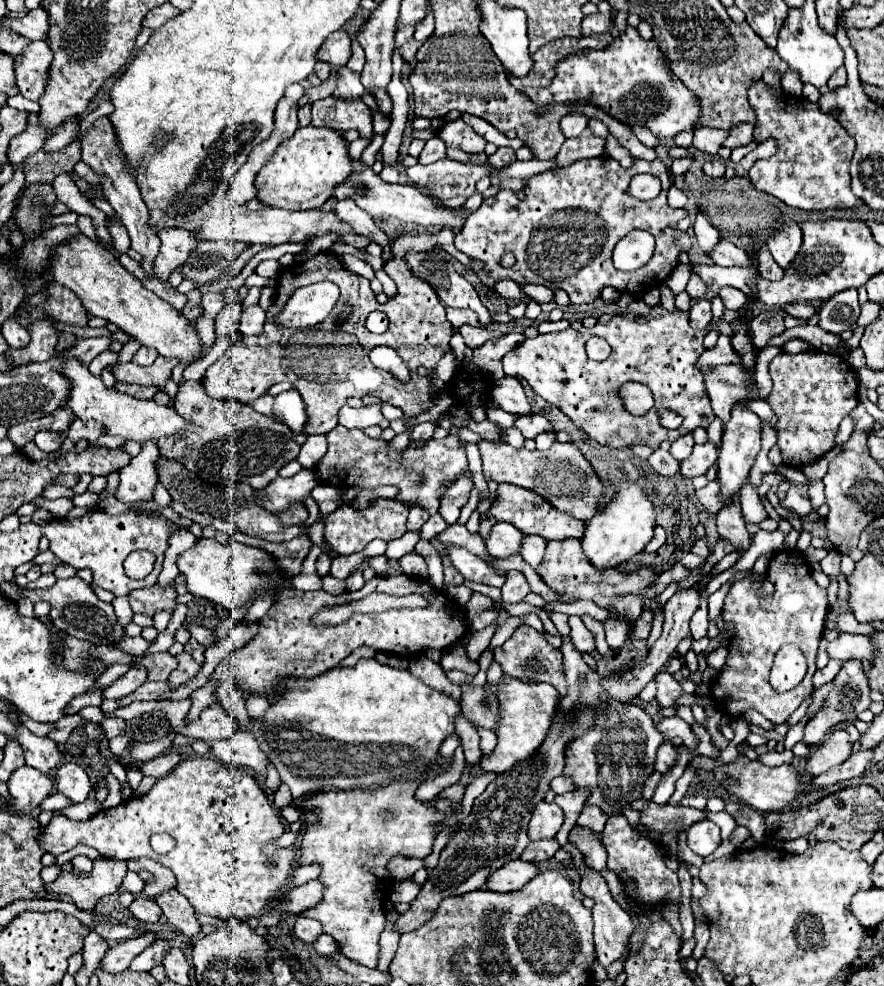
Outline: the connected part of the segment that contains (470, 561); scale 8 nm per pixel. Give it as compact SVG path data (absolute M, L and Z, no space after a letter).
M446 544L446 552L450 558L450 566L454 566L466 580L488 584L488 586L498 586L498 588L504 584L502 574L498 574L494 568L486 566L486 562L480 556L468 552L464 546Z

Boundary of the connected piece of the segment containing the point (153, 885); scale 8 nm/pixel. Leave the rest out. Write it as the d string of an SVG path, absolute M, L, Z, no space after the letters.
M142 858L142 860L140 860L140 866L146 868L146 870L150 870L150 872L154 874L154 882L146 882L146 888L144 888L144 894L146 894L146 896L154 898L156 894L160 894L160 892L170 890L170 888L176 886L174 874L172 874L168 868L160 866L158 862L152 862L152 860L148 860L148 858Z

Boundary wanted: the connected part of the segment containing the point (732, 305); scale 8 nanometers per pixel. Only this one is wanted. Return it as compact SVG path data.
M728 288L728 290L720 290L718 296L722 298L722 302L724 302L724 306L726 306L728 310L740 310L740 308L744 308L746 302L748 302L748 296L746 296L744 292L740 292L740 290L732 290L732 288Z

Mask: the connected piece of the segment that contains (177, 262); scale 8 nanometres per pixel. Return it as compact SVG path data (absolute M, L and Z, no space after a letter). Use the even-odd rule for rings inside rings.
M162 228L160 230L160 254L156 258L156 274L164 280L168 280L170 272L184 264L184 260L190 256L190 252L198 246L200 236L196 232L190 232L186 228Z

